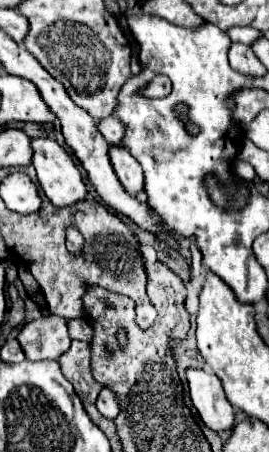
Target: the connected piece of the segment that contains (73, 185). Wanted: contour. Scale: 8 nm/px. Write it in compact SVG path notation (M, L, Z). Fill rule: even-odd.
M31 139L31 149L39 185L53 205L67 207L87 197L87 187L79 169L55 139Z

